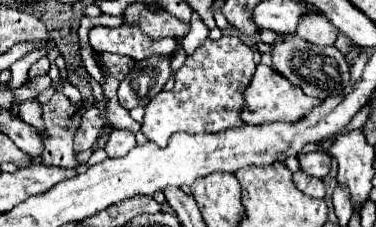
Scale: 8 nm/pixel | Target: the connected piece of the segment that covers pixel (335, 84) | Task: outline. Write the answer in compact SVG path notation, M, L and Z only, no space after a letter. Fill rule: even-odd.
M286 33L282 39L276 39L272 45L272 65L274 69L286 77L292 85L298 85L306 95L326 99L334 93L342 93L342 87L346 87L346 81L350 79L348 63L344 55L336 47L318 47L296 33Z

